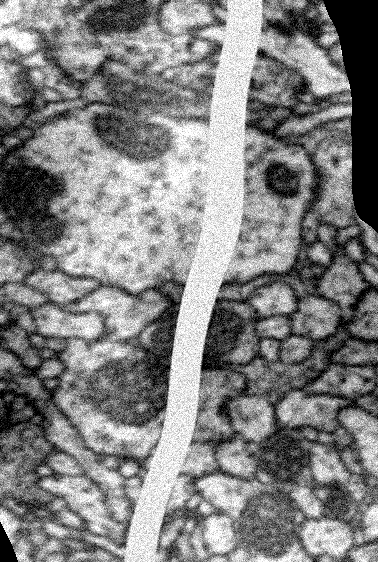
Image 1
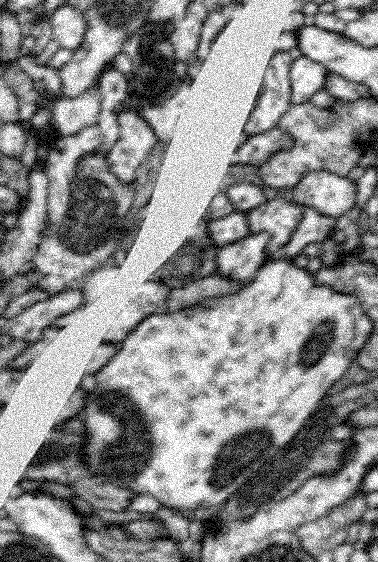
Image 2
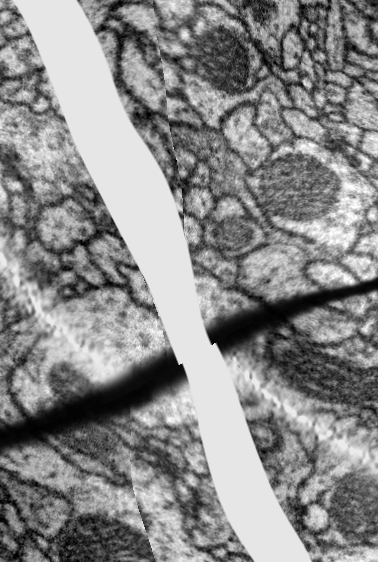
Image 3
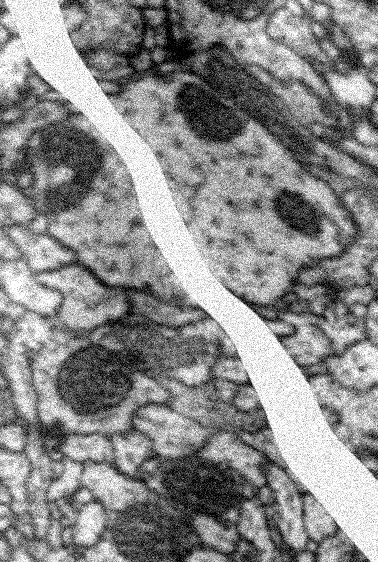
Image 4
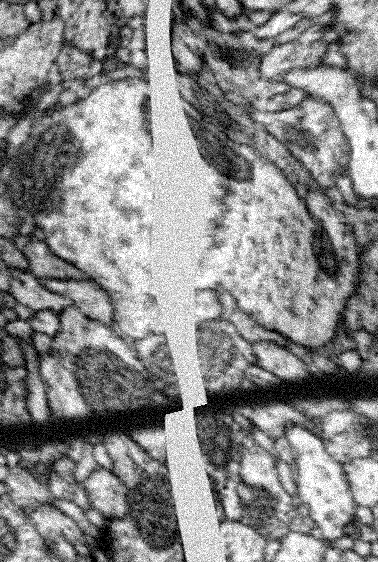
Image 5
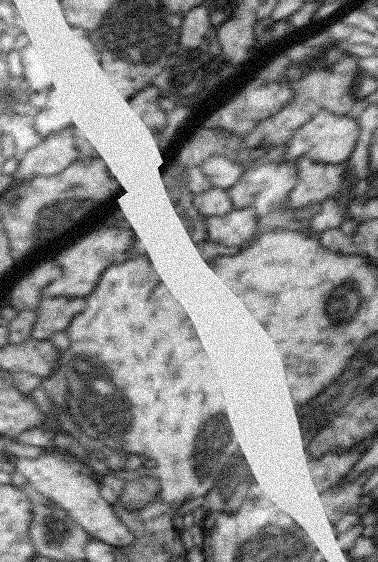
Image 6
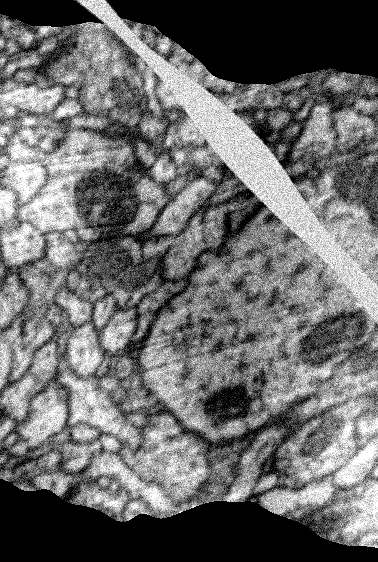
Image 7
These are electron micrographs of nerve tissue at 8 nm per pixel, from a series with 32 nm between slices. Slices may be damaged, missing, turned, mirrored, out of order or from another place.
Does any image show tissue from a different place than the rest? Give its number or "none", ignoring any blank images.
none

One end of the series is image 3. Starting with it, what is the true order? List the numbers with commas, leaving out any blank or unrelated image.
3, 2, 4, 6, 1, 5, 7

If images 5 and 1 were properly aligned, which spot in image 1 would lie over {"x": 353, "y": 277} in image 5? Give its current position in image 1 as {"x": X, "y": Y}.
{"x": 308, "y": 182}

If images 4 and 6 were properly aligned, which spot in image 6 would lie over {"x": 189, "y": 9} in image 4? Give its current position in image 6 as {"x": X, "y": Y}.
{"x": 219, "y": 553}

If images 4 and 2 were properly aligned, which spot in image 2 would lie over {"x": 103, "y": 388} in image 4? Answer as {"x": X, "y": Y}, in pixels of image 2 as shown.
{"x": 94, "y": 205}

